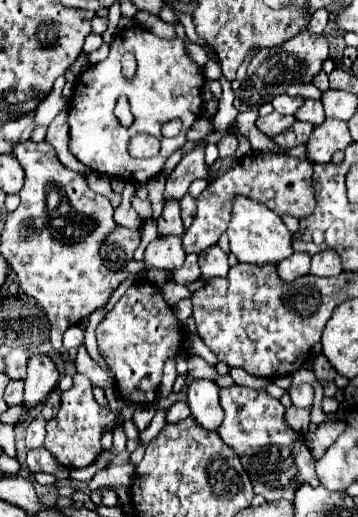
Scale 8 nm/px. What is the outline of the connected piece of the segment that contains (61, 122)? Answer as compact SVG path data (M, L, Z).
M59 113L59 115L53 119L53 123L51 123L49 131L47 131L45 141L55 147L59 161L61 161L67 169L71 169L71 171L85 171L85 169L87 169L87 167L83 167L83 165L73 157L73 153L69 153L69 123L67 123L67 113Z

